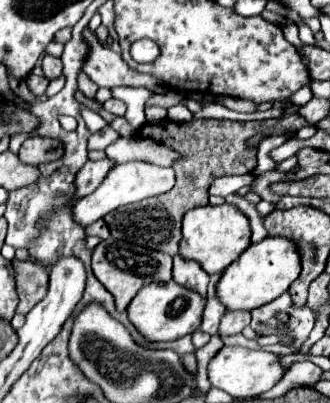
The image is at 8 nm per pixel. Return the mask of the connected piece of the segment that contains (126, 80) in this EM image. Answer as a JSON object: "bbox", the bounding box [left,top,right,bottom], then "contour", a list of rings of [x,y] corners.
{"bbox":[82,28,166,92],"contour":[[[84,28],[82,36],[88,46],[88,56],[84,60],[82,70],[84,70],[84,74],[88,74],[88,78],[92,82],[96,82],[98,86],[104,86],[104,88],[146,86],[154,92],[166,92],[166,86],[160,80],[154,80],[152,76],[138,74],[138,72],[130,70],[124,64],[124,60],[120,58],[120,54],[106,50],[106,46],[102,46],[96,40],[96,34],[90,28]]]}

